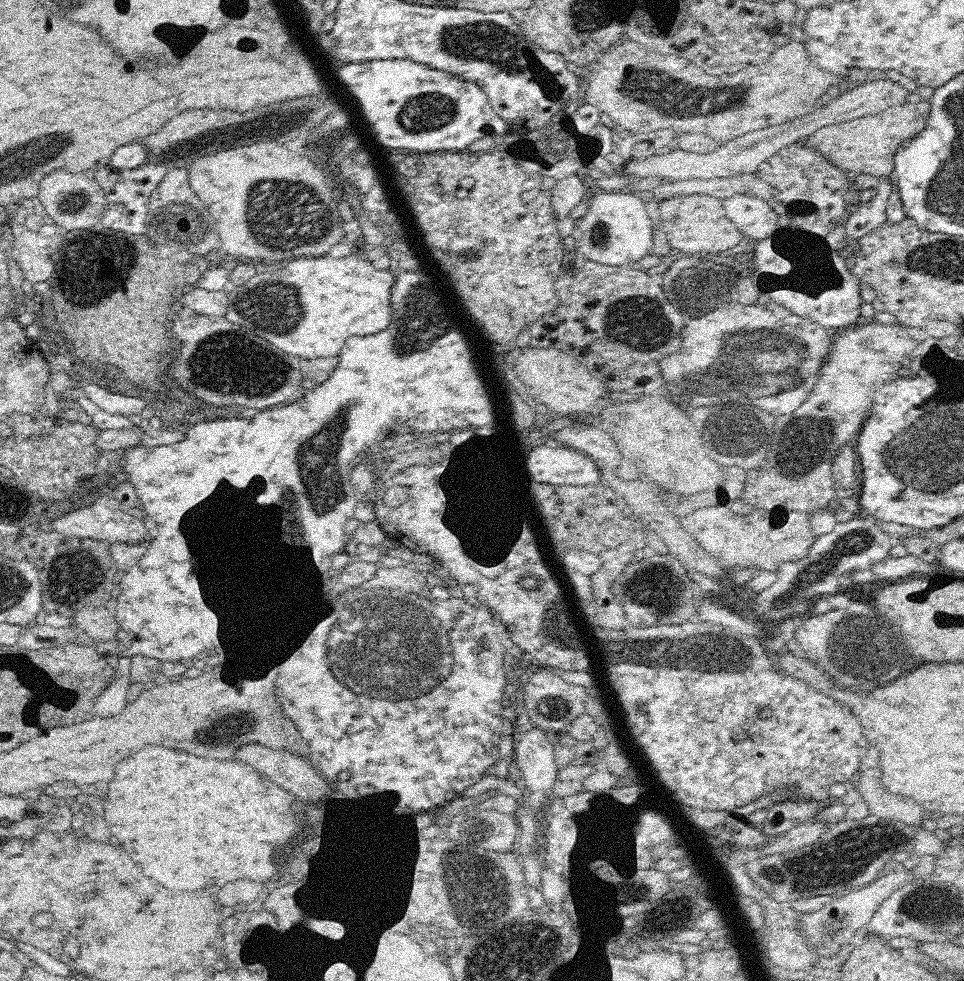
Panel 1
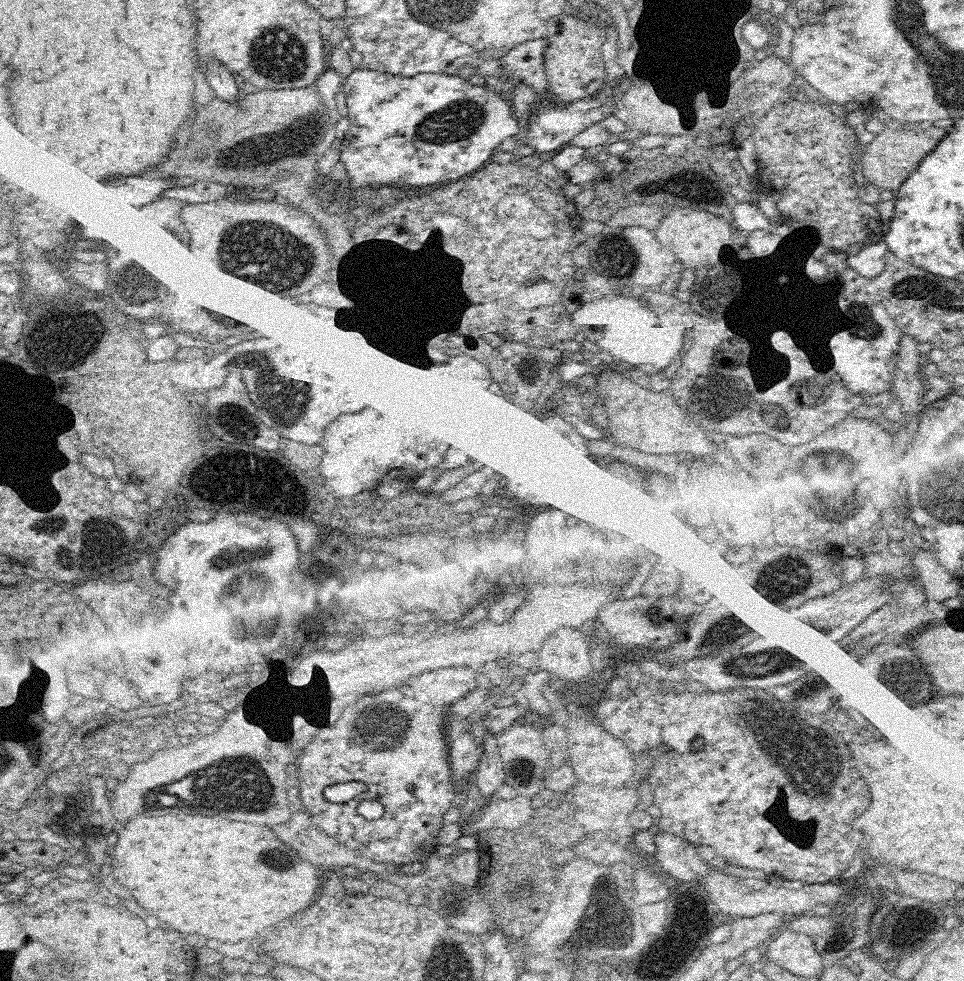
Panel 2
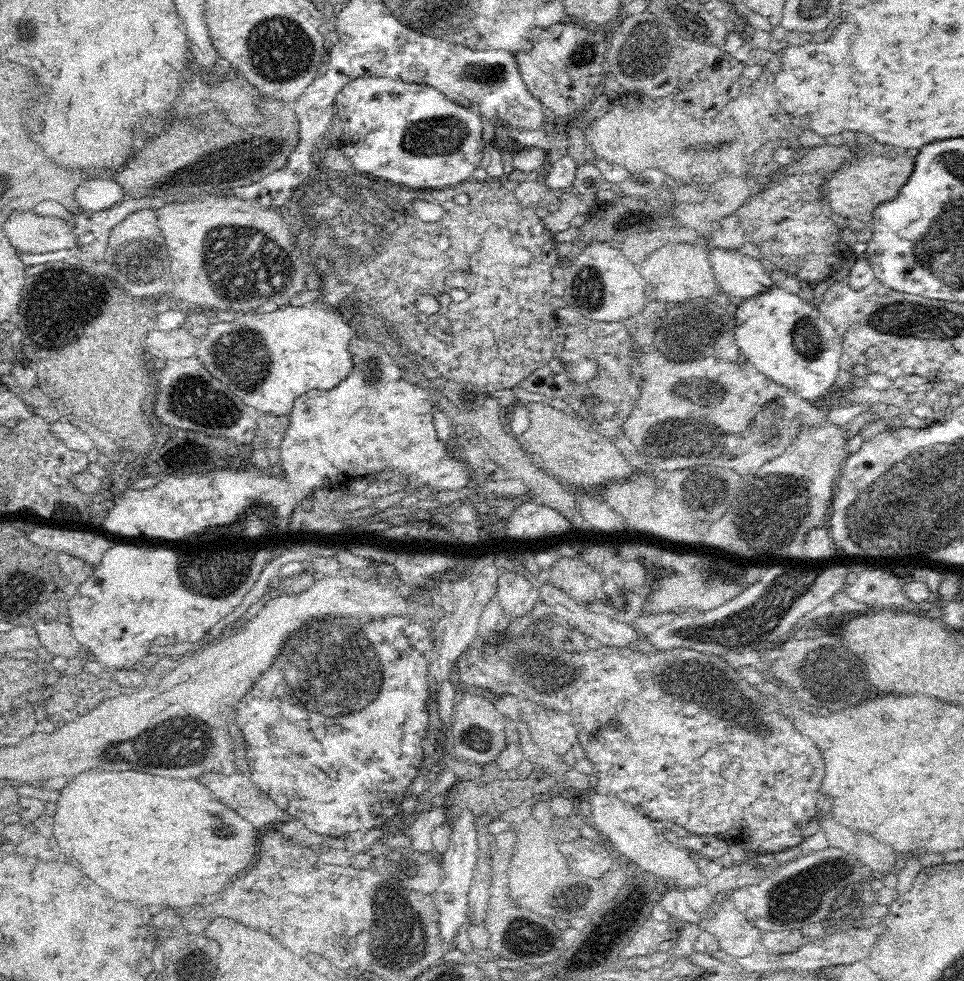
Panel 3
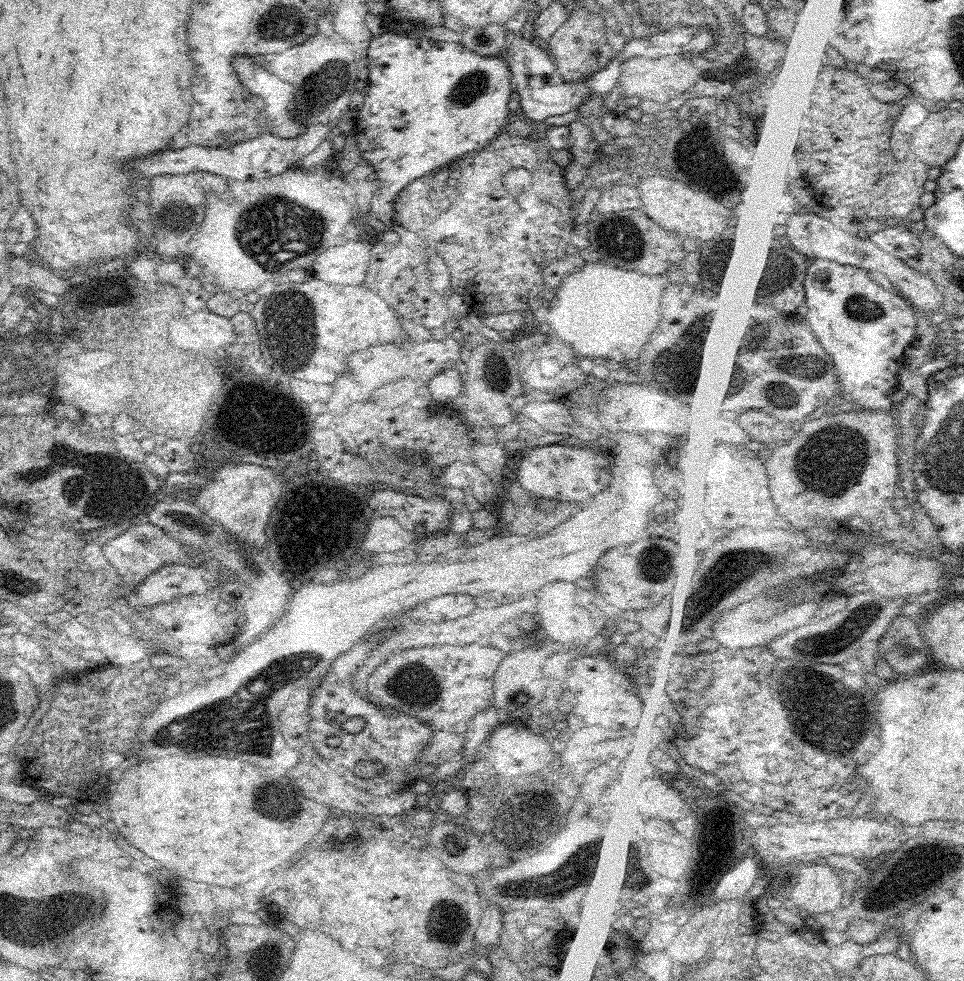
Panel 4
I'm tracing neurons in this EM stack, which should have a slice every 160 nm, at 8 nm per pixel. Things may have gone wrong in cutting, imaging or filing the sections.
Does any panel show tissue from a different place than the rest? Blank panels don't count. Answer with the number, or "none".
none

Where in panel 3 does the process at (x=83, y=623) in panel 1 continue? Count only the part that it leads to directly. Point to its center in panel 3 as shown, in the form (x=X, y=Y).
(x=56, y=636)

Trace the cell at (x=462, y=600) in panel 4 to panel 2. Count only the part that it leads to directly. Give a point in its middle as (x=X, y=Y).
(x=398, y=750)

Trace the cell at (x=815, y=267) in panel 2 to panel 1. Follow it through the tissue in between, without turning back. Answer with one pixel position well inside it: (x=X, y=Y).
(x=757, y=220)

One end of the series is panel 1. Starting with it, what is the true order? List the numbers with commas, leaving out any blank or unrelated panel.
1, 3, 2, 4

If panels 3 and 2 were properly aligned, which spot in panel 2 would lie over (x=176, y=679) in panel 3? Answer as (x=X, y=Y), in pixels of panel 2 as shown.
(x=220, y=727)

